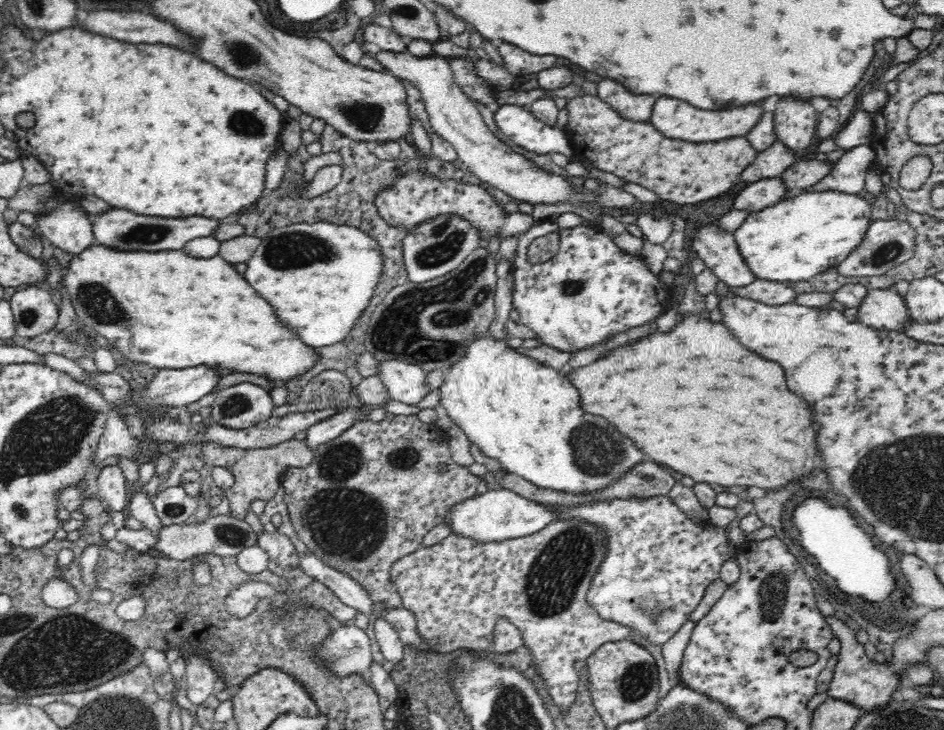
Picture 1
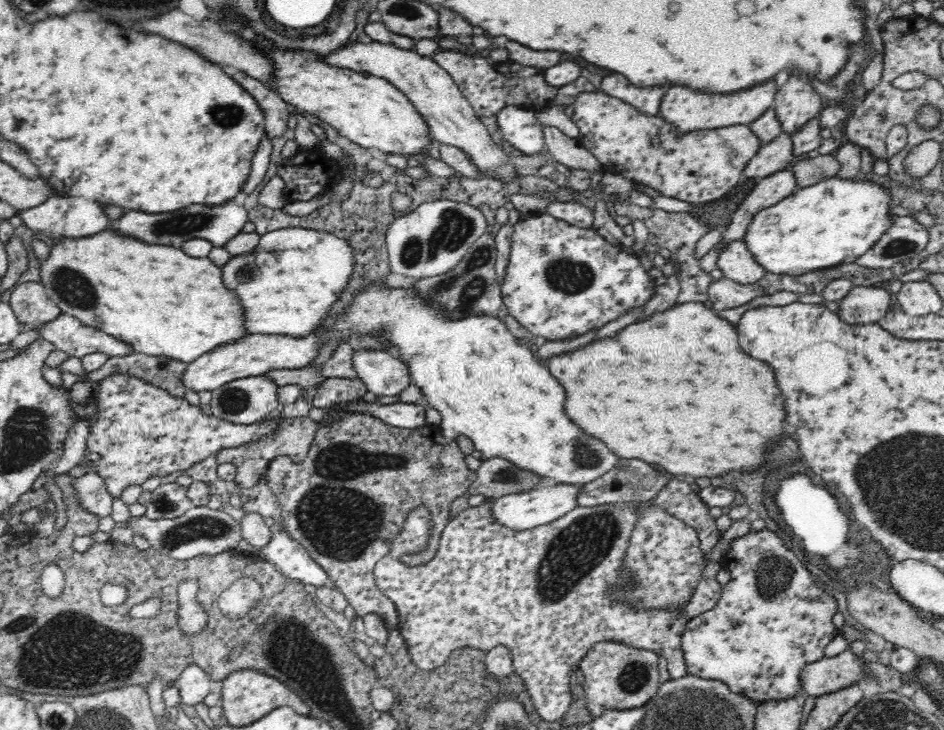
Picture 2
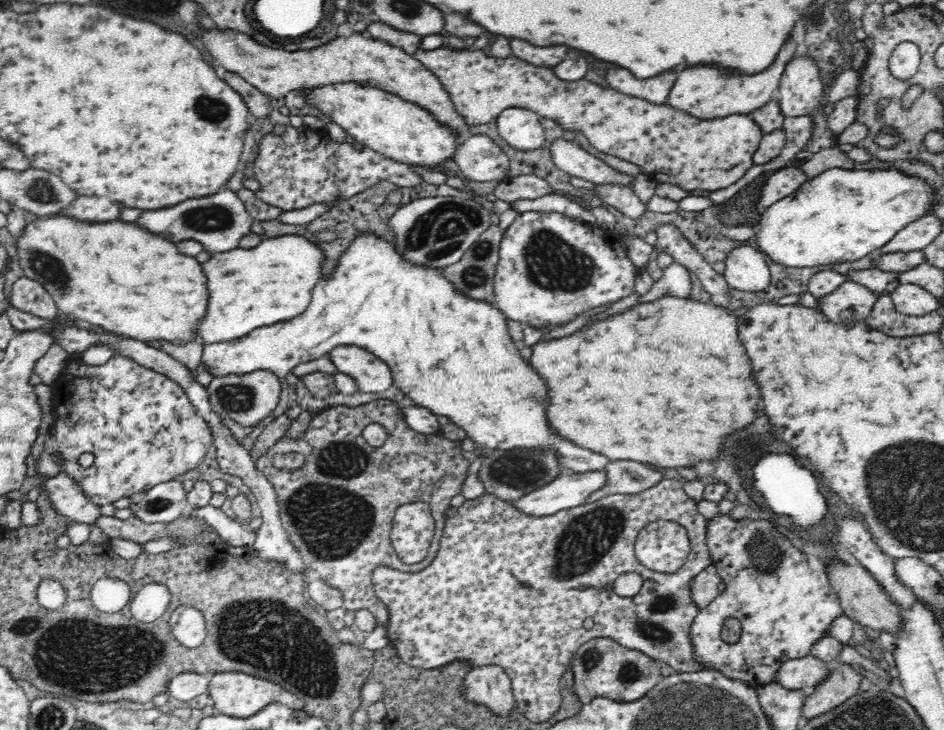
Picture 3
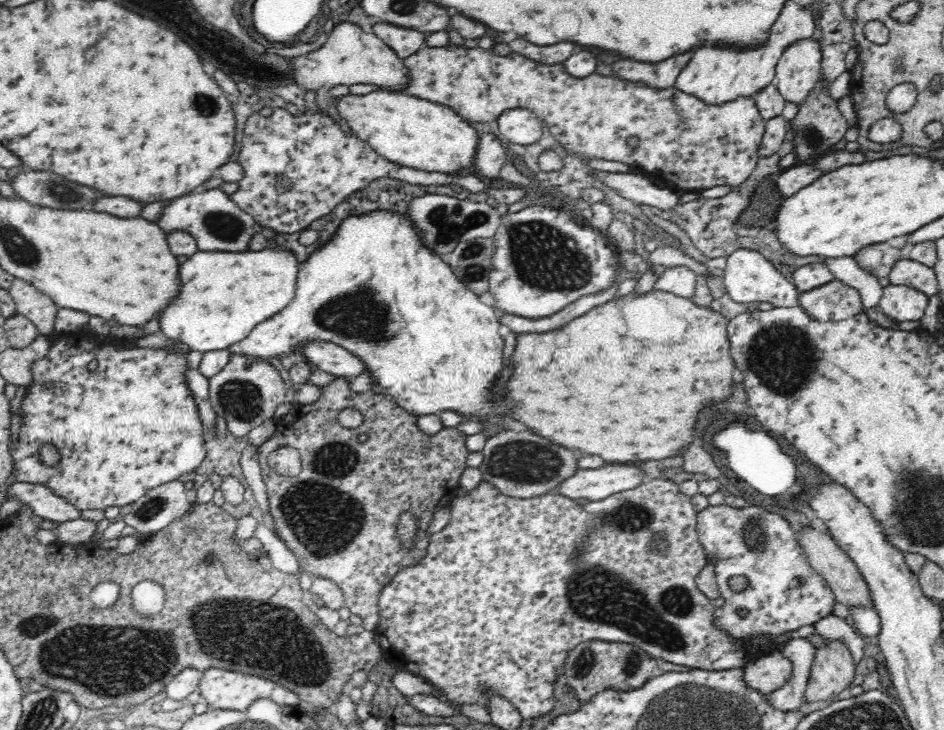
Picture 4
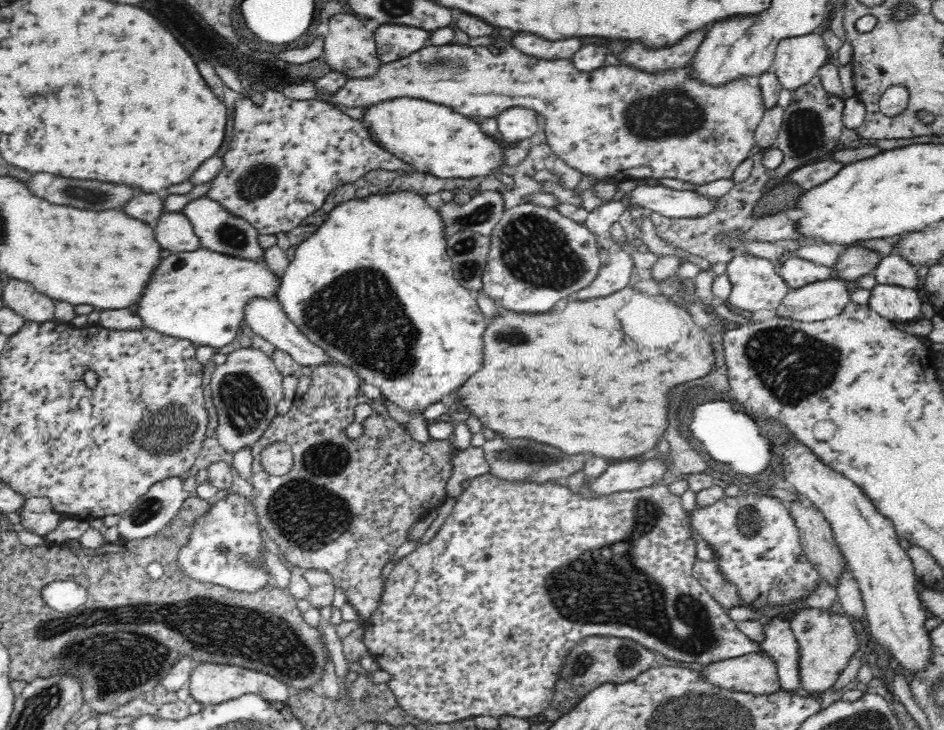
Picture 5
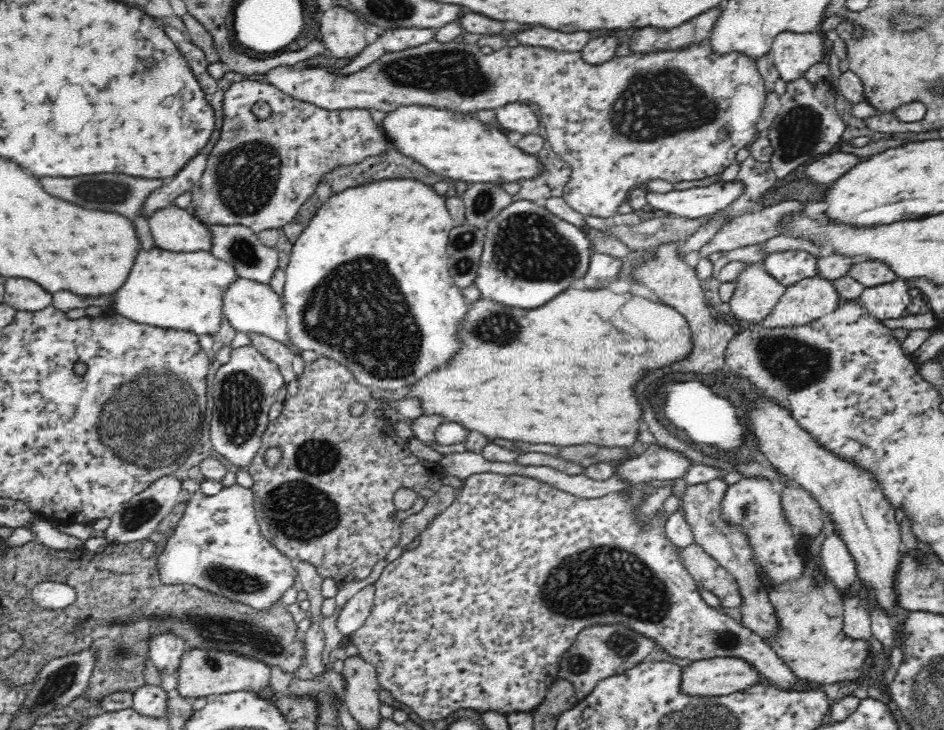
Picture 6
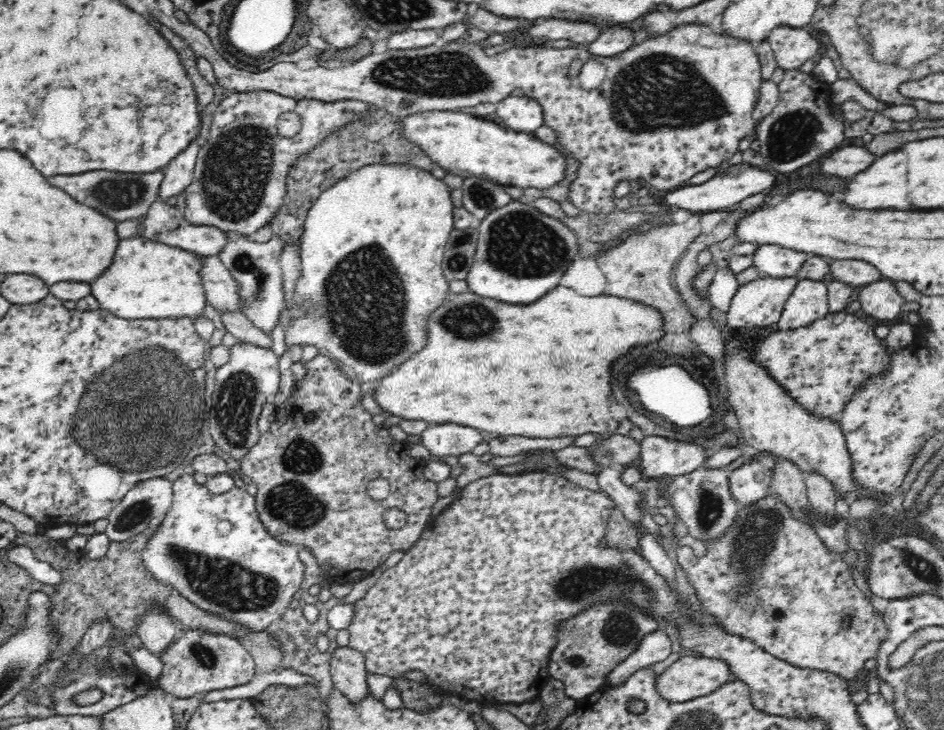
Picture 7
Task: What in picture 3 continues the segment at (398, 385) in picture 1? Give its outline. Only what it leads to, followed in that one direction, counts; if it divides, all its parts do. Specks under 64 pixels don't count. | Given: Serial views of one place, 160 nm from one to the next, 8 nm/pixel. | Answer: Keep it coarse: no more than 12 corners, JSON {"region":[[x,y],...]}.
{"region":[[354,345],[328,355],[361,392],[394,388],[394,373],[378,355]]}

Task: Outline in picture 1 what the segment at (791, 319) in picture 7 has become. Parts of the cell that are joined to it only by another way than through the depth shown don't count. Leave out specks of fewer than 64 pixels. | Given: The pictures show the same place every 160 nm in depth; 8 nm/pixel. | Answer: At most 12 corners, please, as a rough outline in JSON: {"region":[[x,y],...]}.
{"region":[[893,287],[868,289],[855,320],[906,332],[906,301]]}

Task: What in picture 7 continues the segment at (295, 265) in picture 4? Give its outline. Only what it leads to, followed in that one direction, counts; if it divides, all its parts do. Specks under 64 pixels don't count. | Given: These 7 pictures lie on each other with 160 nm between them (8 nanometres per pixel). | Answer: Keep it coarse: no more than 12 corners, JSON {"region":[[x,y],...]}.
{"region":[[142,235],[92,284],[126,320],[206,314],[204,263]]}

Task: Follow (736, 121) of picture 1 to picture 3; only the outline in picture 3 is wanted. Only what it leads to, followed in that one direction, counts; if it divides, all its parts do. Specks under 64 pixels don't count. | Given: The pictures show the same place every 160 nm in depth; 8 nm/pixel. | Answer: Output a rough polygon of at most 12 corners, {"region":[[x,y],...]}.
{"region":[[796,44],[754,76],[680,72],[667,105],[714,120],[773,100]]}

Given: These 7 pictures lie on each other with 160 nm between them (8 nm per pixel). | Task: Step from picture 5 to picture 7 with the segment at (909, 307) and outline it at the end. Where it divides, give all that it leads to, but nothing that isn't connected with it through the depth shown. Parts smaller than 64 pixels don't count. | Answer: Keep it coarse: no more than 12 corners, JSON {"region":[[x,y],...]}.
{"region":[[890,279],[856,289],[862,316],[898,318],[904,297]]}

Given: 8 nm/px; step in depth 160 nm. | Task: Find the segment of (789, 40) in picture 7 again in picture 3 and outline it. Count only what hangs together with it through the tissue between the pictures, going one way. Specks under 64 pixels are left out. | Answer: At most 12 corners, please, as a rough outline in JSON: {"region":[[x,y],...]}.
{"region":[[794,58],[776,90],[785,118],[810,114],[824,96],[820,70]]}

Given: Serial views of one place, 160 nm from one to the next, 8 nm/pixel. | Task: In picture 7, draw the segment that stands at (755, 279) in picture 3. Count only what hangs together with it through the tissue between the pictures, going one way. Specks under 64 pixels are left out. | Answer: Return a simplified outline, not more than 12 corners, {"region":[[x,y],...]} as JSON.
{"region":[[797,277],[739,286],[728,329],[774,324]]}

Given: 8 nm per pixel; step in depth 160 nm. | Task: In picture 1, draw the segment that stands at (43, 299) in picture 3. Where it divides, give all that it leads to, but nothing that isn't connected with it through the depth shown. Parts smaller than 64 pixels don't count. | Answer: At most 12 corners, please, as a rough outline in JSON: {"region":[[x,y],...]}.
{"region":[[46,287],[18,288],[9,300],[15,334],[36,338],[58,322]]}

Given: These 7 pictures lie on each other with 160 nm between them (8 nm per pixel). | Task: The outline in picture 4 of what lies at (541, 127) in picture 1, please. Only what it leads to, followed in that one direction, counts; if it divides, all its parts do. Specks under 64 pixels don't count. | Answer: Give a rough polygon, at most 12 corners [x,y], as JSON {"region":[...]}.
{"region":[[528,109],[502,111],[502,141],[528,146],[542,138],[542,120]]}

